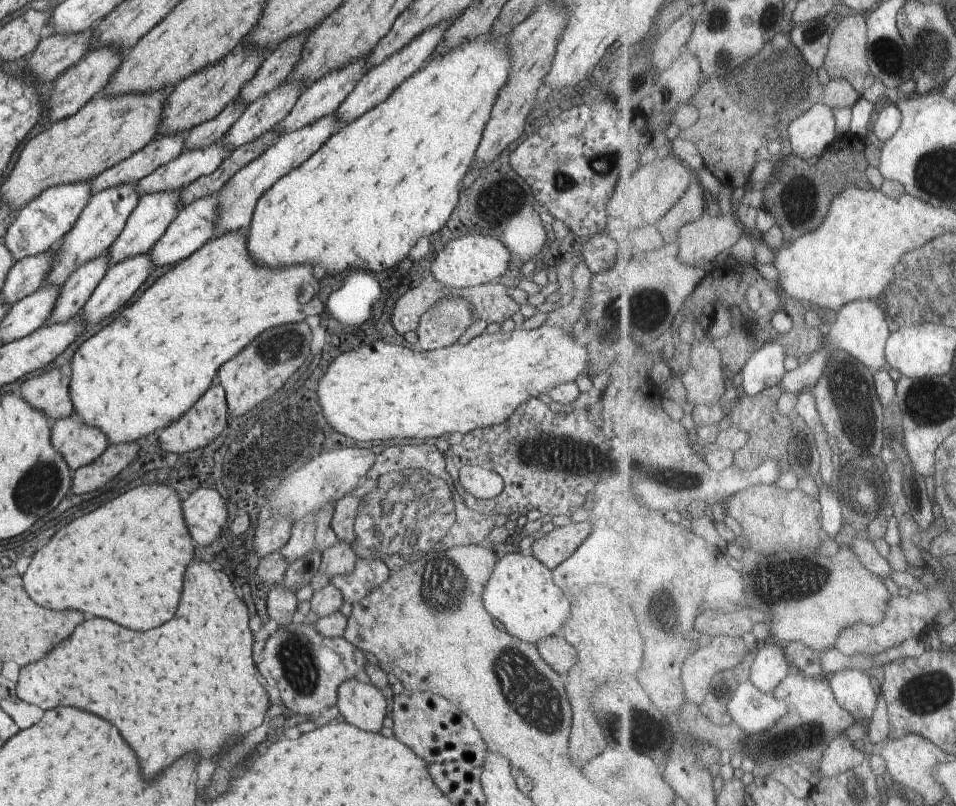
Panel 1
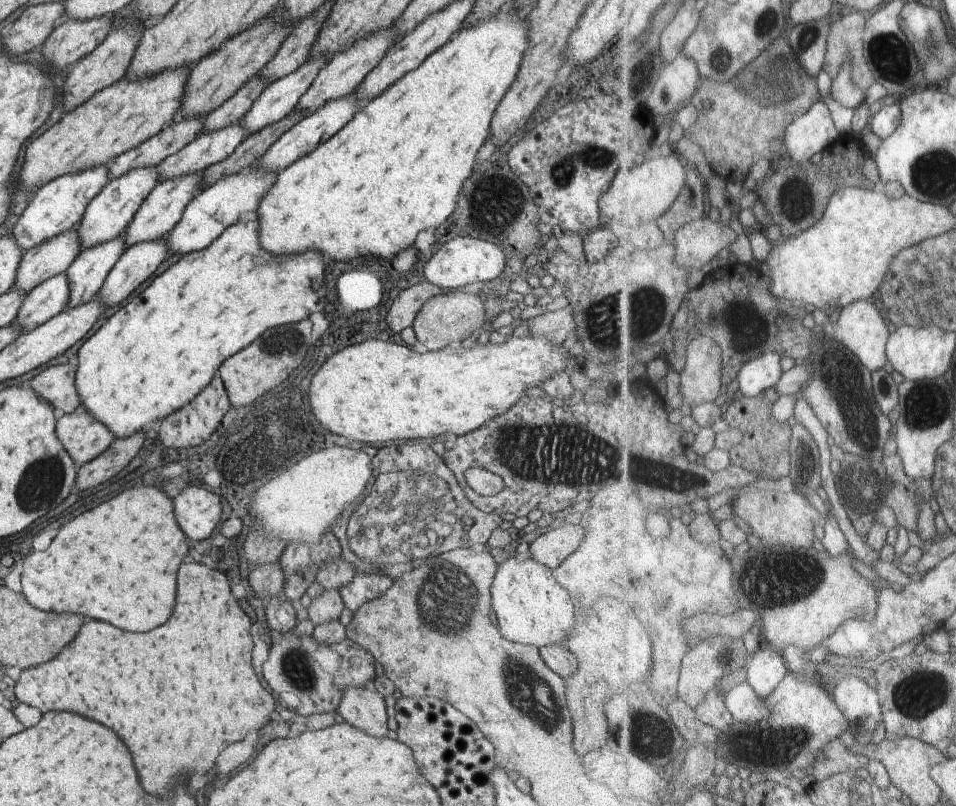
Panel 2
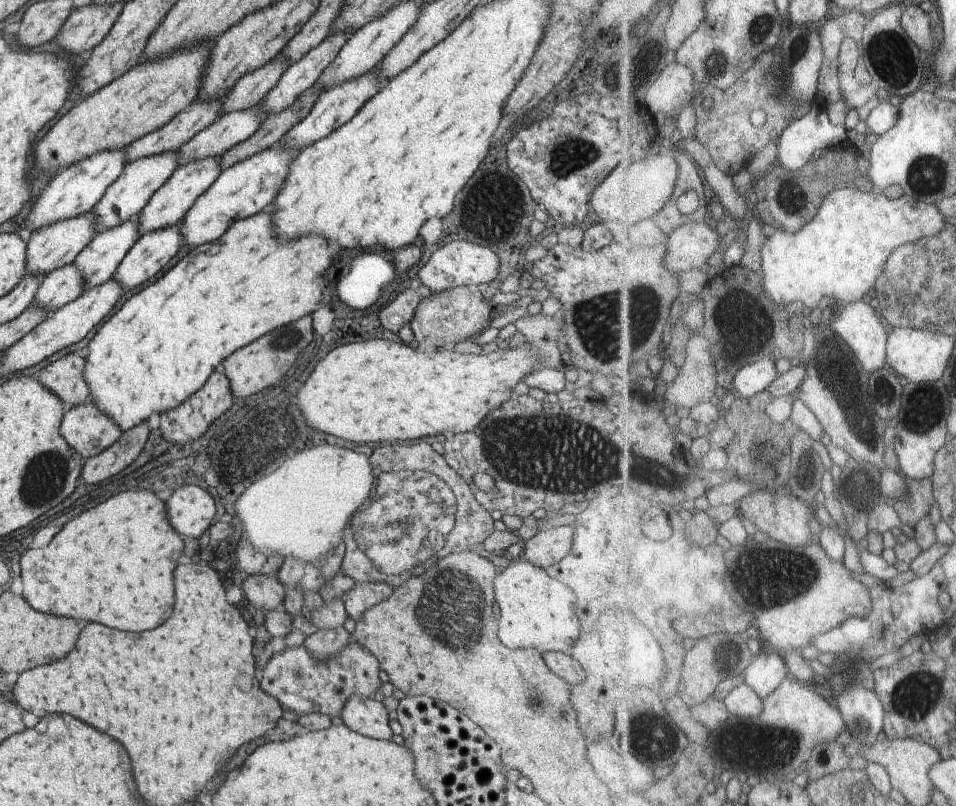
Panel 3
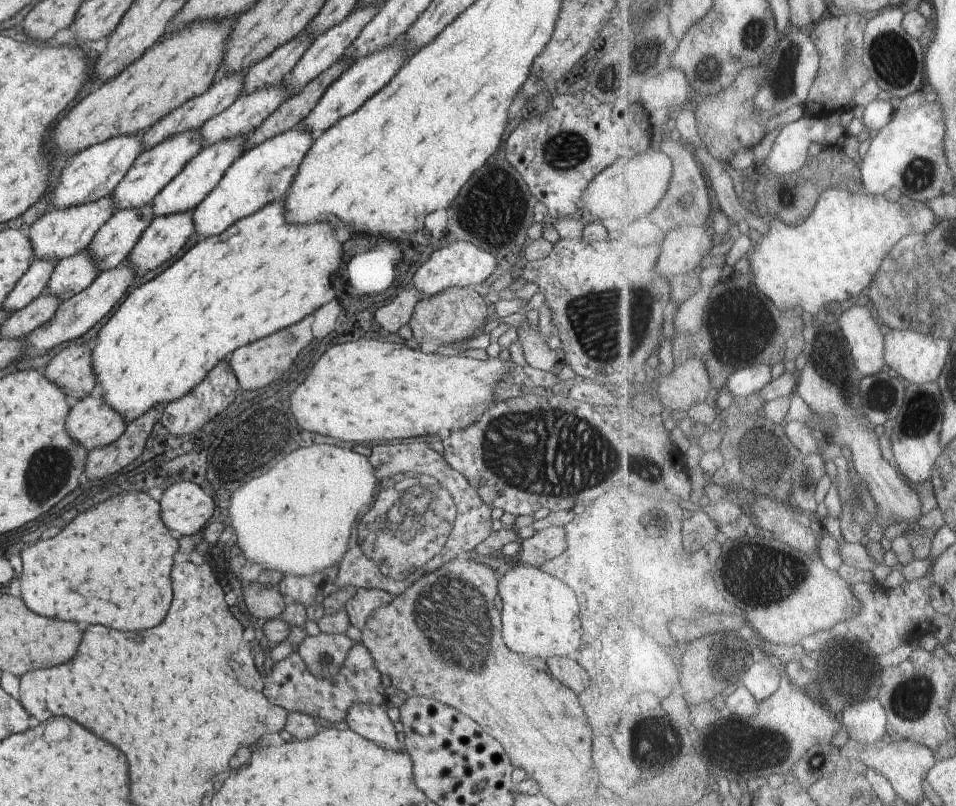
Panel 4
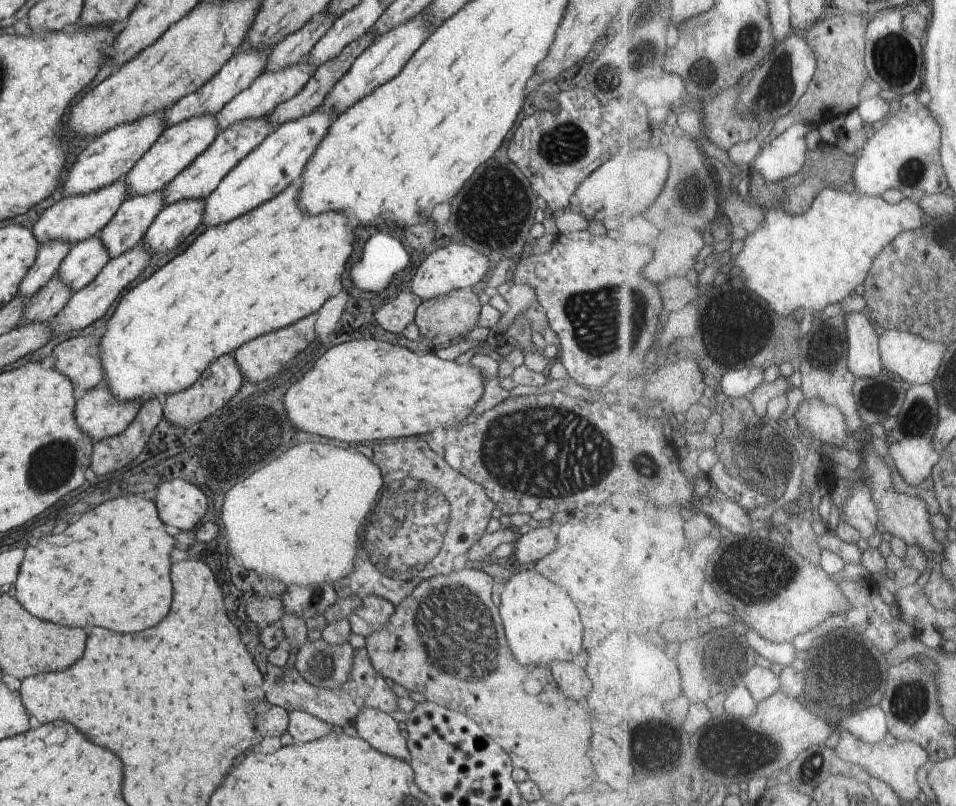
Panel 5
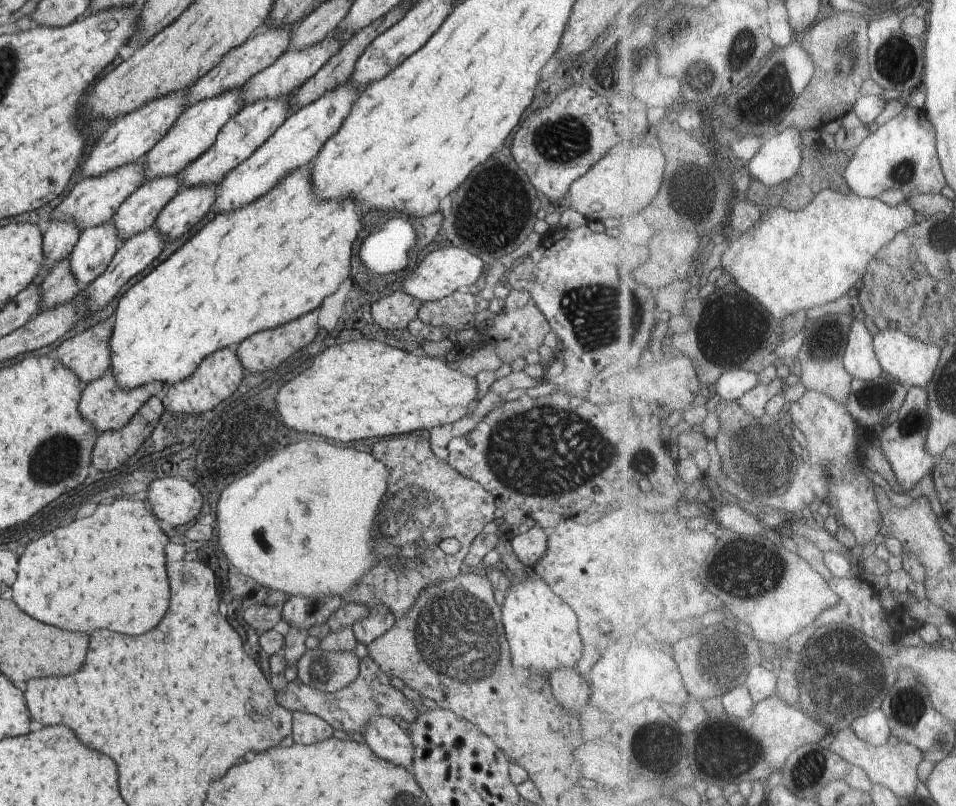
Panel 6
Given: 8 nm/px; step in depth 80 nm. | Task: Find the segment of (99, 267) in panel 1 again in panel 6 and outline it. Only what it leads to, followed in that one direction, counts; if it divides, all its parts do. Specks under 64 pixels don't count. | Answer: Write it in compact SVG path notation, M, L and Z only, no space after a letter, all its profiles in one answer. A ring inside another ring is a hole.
M176 176L143 182L117 207L111 222L120 243L152 226L157 213L179 191Z

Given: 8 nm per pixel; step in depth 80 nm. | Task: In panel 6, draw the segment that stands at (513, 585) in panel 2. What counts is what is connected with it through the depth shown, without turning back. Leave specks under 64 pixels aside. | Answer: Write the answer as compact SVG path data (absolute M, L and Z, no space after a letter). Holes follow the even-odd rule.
M532 572L528 573L528 577L524 579L514 579L508 589L505 591L503 603L500 605L500 615L501 615L501 624L503 624L503 630L505 630L504 637L506 638L508 644L509 654L511 656L511 665L515 668L526 668L535 672L537 669L538 675L541 677L539 672L549 672L549 670L553 670L553 668L557 668L557 666L573 666L577 660L579 660L579 656L581 656L581 642L579 642L579 636L577 636L577 622L575 622L575 614L573 614L573 610L567 606L567 603L564 599L560 599L550 588L547 586L547 583L540 579L537 575Z

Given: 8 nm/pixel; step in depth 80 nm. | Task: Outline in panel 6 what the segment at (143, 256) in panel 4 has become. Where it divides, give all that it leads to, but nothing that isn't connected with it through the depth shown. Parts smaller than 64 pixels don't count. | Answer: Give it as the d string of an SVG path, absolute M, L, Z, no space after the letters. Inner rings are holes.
M216 186L185 187L171 197L152 224L164 242L171 242L187 234L209 212Z

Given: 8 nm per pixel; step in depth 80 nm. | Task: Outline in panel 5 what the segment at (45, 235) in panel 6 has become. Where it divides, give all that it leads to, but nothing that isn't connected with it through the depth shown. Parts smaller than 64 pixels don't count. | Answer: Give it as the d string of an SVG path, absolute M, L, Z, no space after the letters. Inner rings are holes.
M52 241L39 246L33 264L19 281L16 296L28 299L34 295L55 274L70 246L61 241Z

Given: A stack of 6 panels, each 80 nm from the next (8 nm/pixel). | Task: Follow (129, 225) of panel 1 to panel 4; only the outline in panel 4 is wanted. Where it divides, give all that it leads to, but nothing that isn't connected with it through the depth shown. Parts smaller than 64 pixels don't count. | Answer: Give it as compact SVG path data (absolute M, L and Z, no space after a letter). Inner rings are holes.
M235 137L229 140L219 141L215 144L203 147L196 154L193 155L179 170L179 172L166 182L159 192L153 197L150 202L150 211L155 217L164 217L165 215L172 215L177 213L184 213L191 211L197 204L205 198L205 195L213 190L213 187L219 182L221 175L225 169L243 152L246 145L247 137Z

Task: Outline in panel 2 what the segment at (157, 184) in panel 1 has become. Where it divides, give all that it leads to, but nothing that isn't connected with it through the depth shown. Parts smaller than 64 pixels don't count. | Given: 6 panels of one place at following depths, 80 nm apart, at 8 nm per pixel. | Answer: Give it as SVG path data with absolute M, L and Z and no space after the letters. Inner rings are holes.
M230 124L221 130L199 134L175 154L156 164L159 181L168 181L183 175L200 174L208 166L225 160L231 151L247 136L238 125Z

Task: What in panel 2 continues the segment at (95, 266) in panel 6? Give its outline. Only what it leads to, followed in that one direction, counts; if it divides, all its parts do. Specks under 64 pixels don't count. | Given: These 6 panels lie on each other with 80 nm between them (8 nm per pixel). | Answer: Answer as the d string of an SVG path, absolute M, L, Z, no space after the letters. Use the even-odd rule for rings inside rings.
M64 273L44 280L26 294L9 325L18 327L21 333L33 330L65 308L68 294Z

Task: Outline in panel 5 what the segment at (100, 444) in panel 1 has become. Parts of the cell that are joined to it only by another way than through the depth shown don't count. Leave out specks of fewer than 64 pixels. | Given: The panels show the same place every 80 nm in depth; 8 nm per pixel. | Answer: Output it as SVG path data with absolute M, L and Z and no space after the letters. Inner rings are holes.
M101 382L79 394L74 402L73 422L91 442L121 434L135 418L139 405L119 402Z

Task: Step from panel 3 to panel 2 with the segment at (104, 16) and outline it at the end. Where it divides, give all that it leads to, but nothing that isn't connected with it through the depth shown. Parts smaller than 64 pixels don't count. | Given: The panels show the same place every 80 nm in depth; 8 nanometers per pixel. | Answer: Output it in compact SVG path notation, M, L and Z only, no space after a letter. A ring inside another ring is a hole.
M113 16L67 22L53 29L42 42L40 53L50 72L61 70L88 55L113 26Z

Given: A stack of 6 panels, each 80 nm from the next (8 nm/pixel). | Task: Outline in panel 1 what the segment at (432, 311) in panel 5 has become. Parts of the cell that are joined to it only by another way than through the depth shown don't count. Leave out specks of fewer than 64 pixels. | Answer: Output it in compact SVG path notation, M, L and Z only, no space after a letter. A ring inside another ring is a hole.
M464 299L437 301L418 320L419 346L423 351L448 347L473 322L472 307Z

